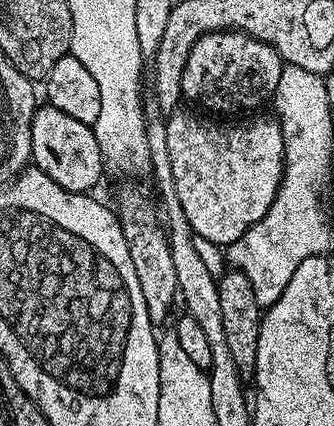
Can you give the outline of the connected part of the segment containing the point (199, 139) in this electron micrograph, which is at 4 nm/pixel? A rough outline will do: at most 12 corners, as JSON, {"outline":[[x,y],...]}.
{"outline":[[272,116],[165,124],[195,237],[227,248],[284,175]]}

